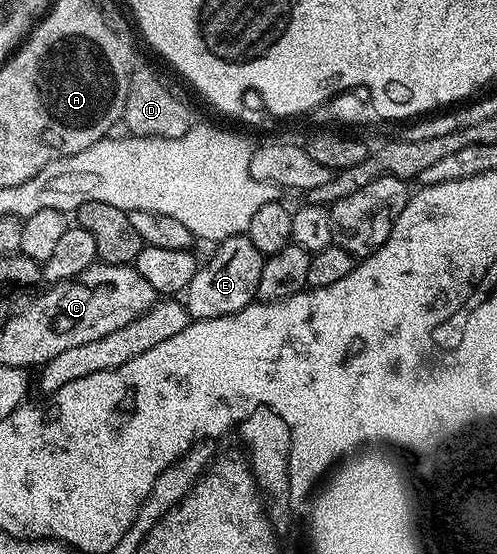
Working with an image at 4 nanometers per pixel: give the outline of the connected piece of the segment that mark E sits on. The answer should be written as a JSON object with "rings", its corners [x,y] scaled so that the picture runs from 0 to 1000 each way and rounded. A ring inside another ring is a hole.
{"rings":[[[497,422],[447,431],[427,453],[433,455],[419,464],[416,475],[412,468],[372,527],[372,552],[386,578],[467,569],[517,540],[517,514],[525,507],[533,462],[509,435],[501,435]]]}

